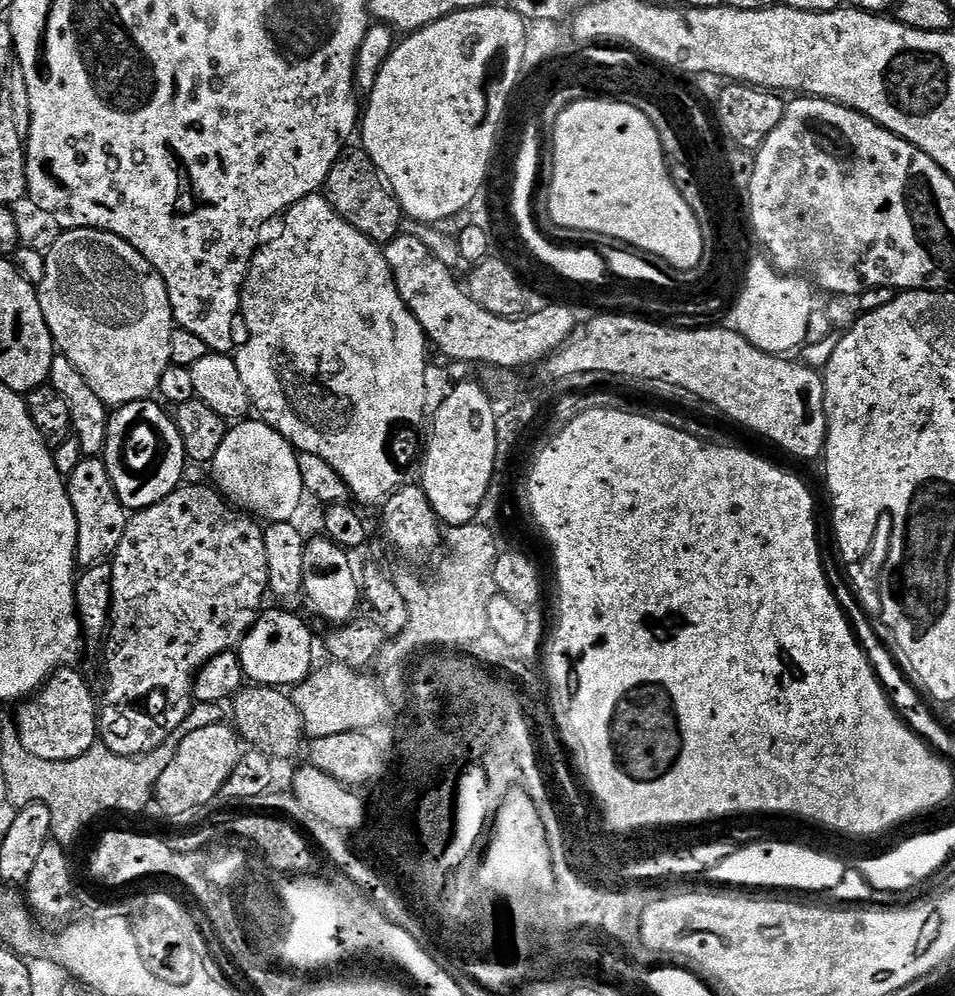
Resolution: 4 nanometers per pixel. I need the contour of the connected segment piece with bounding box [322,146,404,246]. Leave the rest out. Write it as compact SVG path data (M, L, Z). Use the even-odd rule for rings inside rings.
M346 146L340 152L322 192L326 201L348 224L354 225L363 236L377 244L383 246L401 233L404 215L400 203L361 147Z

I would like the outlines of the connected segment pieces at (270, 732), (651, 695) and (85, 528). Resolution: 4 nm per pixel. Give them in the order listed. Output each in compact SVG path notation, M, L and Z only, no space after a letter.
M253 685L245 687L233 699L234 718L237 733L251 749L262 752L274 760L288 760L294 757L305 741L304 720L291 695L273 686Z
M636 680L632 688L624 688L616 696L616 704L612 704L608 724L600 724L600 728L608 728L608 760L612 760L612 768L624 780L632 780L632 788L664 784L684 760L684 720L680 720L672 688L660 684L660 680Z
M84 459L78 470L66 477L66 483L80 523L80 546L76 549L76 562L81 569L90 569L115 556L122 542L122 534L126 534L130 512L121 504L103 459Z

